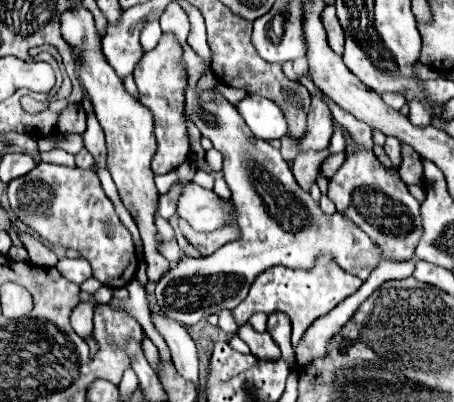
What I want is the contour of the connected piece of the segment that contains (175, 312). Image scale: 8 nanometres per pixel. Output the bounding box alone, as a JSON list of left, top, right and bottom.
[156,88,382,324]

